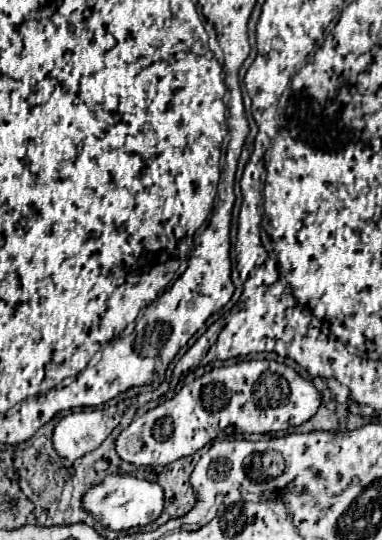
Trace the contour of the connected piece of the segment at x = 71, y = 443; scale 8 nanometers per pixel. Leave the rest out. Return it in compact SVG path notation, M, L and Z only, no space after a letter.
M103 406L73 412L59 420L53 432L53 446L59 456L77 460L101 446L123 416L123 406Z

